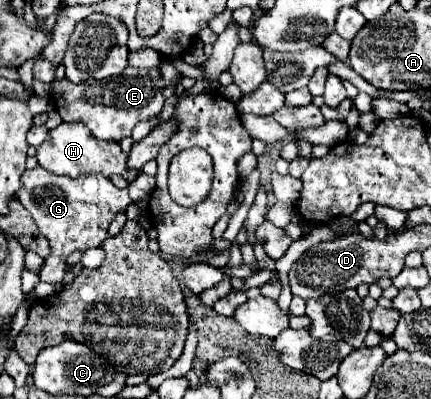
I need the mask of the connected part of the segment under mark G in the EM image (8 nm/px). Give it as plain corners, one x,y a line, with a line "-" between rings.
43,167
27,169
21,177
21,189
17,191
19,201
35,219
39,231
49,239
51,255
39,273
41,281
61,285
65,277
67,257
73,251
87,251
99,247
107,239
107,227
119,211
125,211
131,203
127,189
117,189
111,179
101,175
85,175
79,179
55,175

